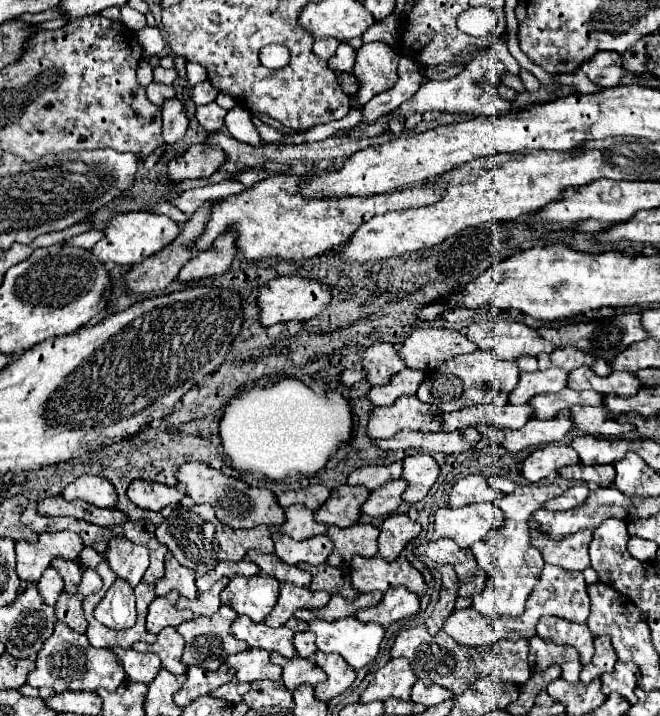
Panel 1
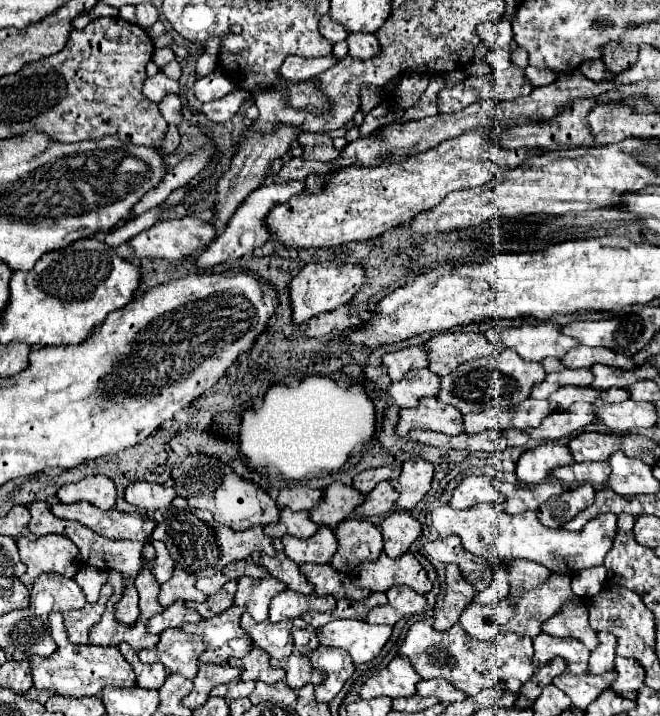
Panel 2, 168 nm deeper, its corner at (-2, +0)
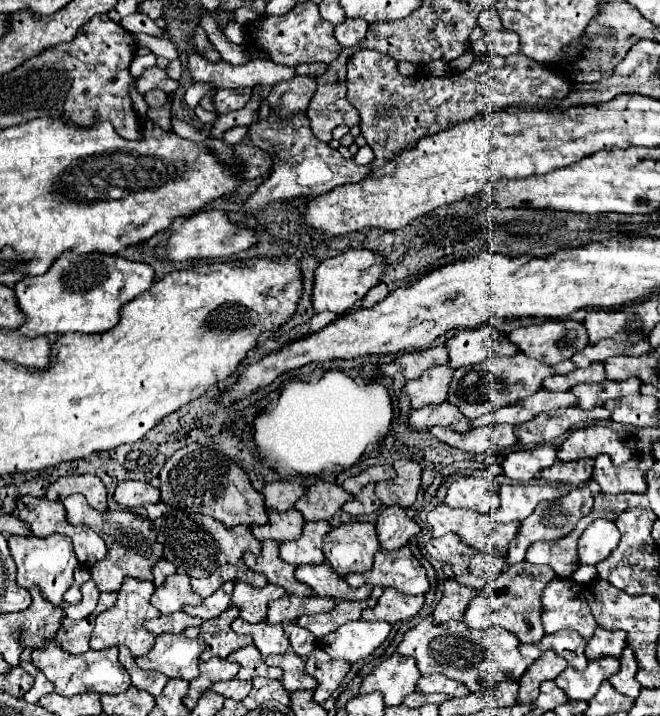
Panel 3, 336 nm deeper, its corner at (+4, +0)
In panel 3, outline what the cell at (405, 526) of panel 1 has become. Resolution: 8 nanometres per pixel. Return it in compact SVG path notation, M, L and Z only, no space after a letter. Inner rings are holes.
M393 505L385 507L377 517L377 535L381 549L397 551L409 543L411 537L419 533L419 525L407 517L405 509Z

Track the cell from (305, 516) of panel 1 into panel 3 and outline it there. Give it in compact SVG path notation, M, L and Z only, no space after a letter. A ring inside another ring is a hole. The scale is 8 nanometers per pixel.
M269 509L267 513L269 513L269 523L267 525L251 527L251 533L259 541L273 539L277 543L283 543L287 539L299 539L303 535L305 519L297 509L291 509L291 511L285 511L285 513Z

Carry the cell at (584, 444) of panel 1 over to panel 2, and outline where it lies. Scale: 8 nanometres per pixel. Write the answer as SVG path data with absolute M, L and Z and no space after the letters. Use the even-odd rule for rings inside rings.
M579 433L569 443L569 451L577 463L607 461L619 449L621 449L621 437L611 433Z

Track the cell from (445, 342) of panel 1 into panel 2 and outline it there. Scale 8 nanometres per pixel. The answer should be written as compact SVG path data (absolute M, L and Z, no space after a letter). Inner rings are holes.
M439 333L429 343L429 369L445 377L459 365L505 349L505 343L491 343L481 333Z

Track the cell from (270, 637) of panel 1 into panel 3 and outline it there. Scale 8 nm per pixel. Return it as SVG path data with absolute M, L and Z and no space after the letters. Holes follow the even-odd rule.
M237 617L231 627L233 627L235 633L251 635L255 647L261 651L263 657L275 655L275 653L281 655L289 647L289 639L285 637L285 631L283 631L281 623L277 623L277 625L269 625L265 621L263 623L247 623L241 617Z

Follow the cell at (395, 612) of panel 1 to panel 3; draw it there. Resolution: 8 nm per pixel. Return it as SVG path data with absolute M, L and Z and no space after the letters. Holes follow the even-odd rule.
M385 587L377 605L373 609L365 609L361 617L365 621L397 623L397 621L405 621L405 619L417 615L421 607L423 607L423 595L415 595L415 597L403 595L397 589Z

